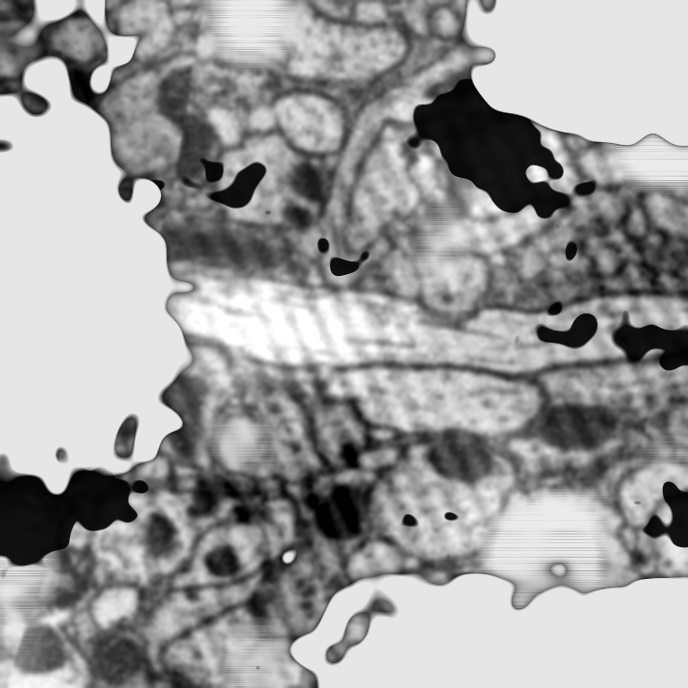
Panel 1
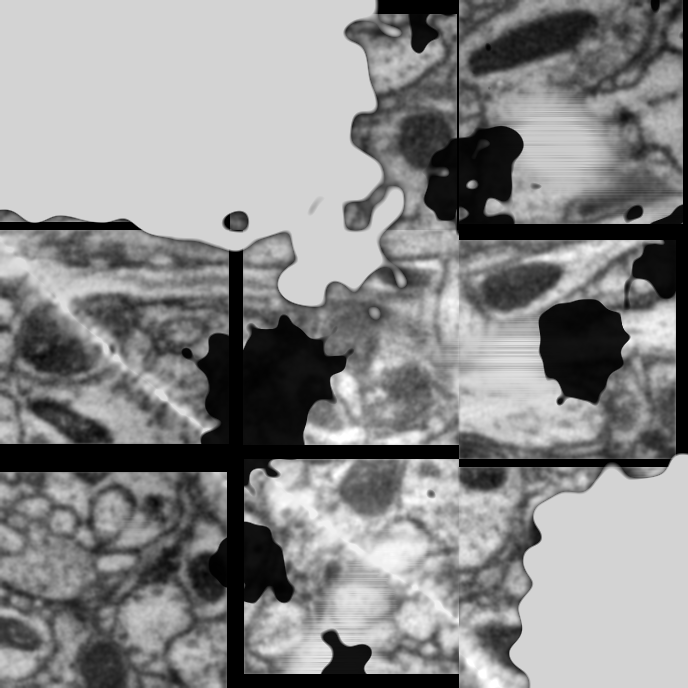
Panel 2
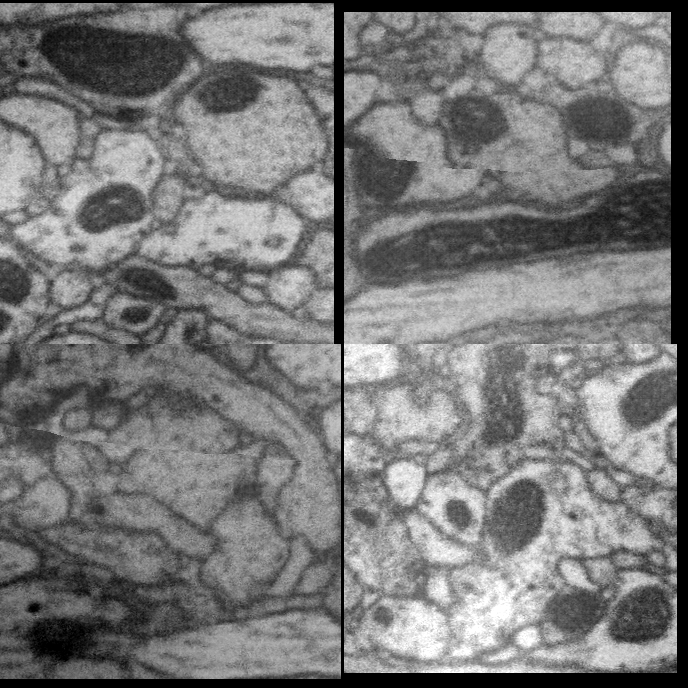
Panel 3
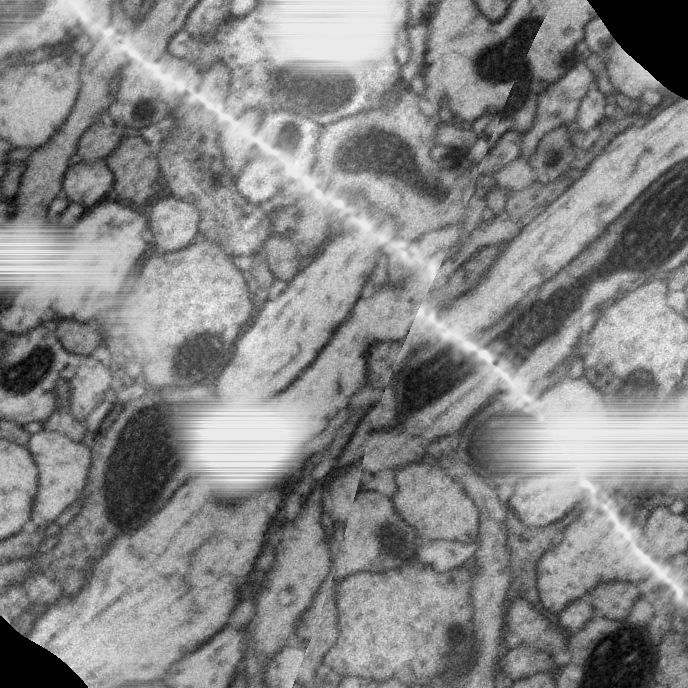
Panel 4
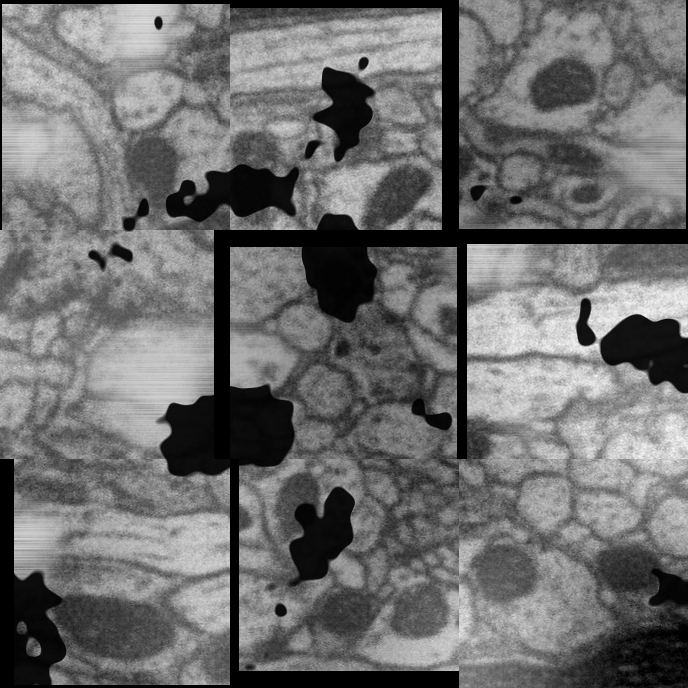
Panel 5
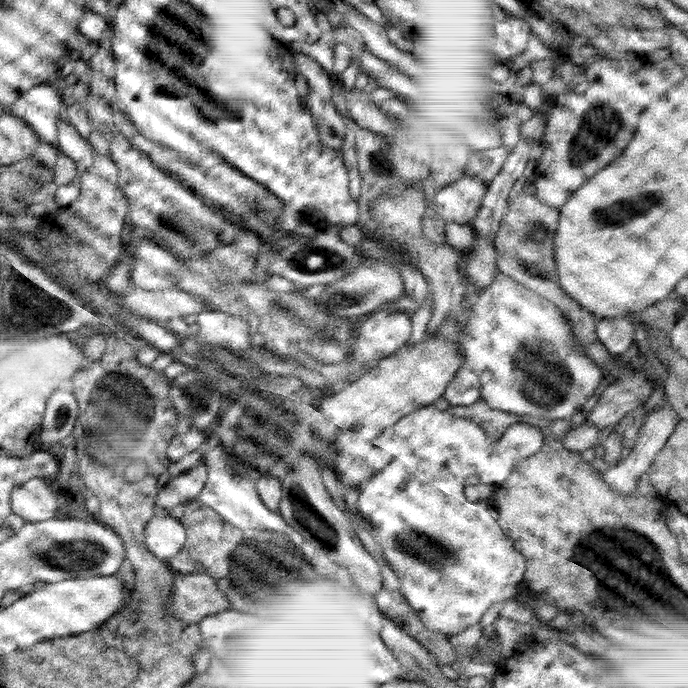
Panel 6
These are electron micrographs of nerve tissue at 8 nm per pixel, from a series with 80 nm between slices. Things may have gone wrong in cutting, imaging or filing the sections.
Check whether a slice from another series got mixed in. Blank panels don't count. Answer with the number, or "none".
6

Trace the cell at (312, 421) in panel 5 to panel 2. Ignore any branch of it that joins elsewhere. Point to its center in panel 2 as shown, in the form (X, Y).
(382, 636)

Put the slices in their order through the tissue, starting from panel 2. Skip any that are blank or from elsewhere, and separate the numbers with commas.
2, 1, 5, 3, 4

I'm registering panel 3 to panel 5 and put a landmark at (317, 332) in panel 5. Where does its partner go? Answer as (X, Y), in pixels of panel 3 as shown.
(328, 204)

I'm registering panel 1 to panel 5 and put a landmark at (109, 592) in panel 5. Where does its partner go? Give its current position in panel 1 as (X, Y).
(586, 388)

